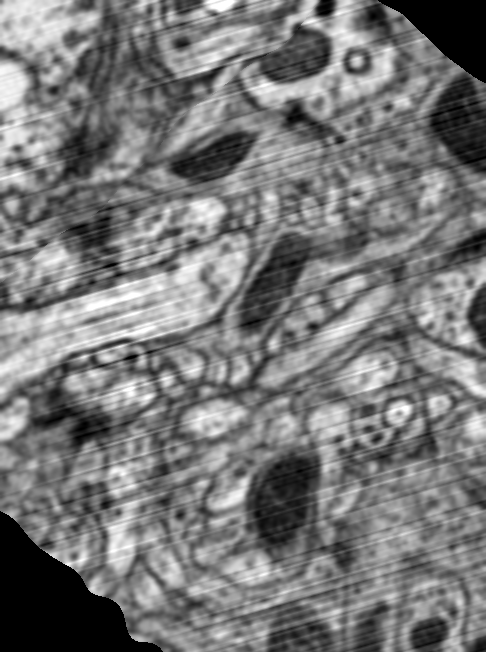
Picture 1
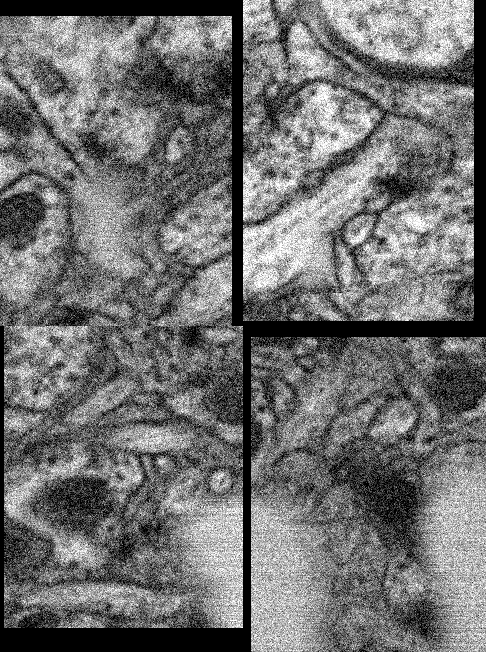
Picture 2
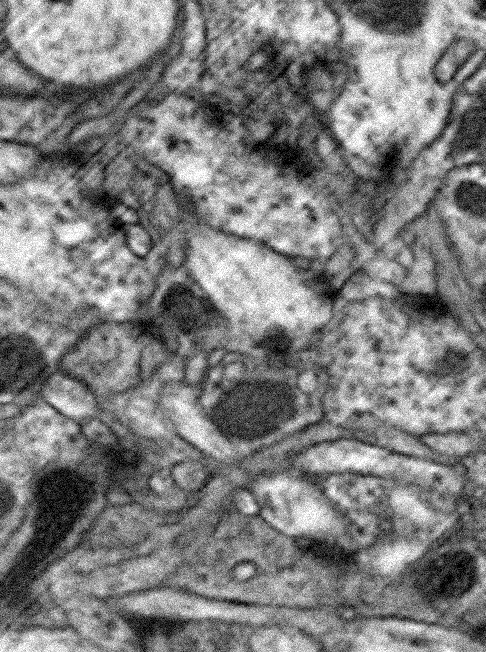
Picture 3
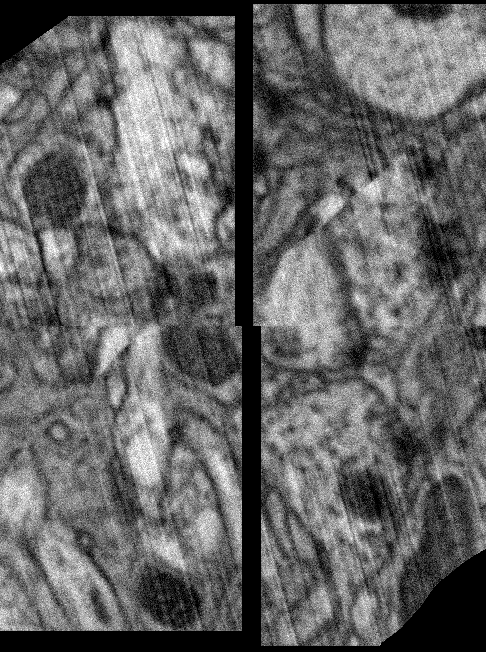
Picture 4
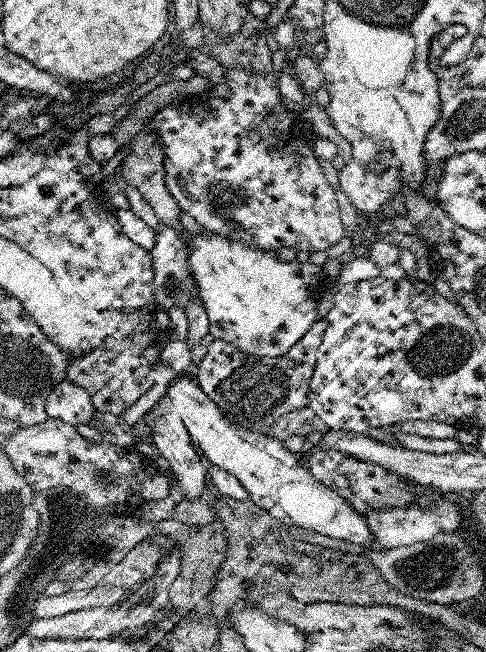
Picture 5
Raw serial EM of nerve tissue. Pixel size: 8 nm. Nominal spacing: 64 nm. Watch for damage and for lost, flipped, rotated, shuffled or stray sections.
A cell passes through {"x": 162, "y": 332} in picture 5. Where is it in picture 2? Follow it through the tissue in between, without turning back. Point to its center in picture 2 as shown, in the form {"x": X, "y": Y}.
{"x": 369, "y": 374}

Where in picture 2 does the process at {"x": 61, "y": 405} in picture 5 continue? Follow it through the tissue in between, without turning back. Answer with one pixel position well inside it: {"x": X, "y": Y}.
{"x": 392, "y": 422}

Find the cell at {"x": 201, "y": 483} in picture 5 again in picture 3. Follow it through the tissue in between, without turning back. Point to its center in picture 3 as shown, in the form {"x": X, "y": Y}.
{"x": 139, "y": 409}

